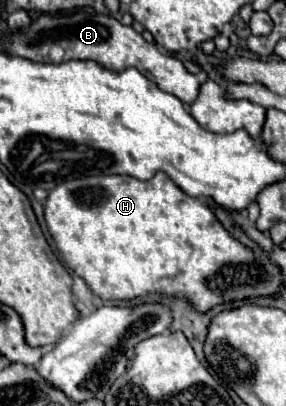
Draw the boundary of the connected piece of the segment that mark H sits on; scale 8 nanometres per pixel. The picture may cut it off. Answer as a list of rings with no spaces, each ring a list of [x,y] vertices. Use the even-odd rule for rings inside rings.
[[[158,172],[152,180],[138,180],[132,176],[84,176],[60,182],[44,204],[48,232],[54,238],[68,268],[72,268],[96,296],[102,300],[134,300],[146,294],[160,294],[166,298],[184,296],[200,314],[220,304],[220,296],[208,288],[210,278],[224,264],[248,264],[256,254],[240,244],[204,206],[198,198],[184,194],[166,172]]]

